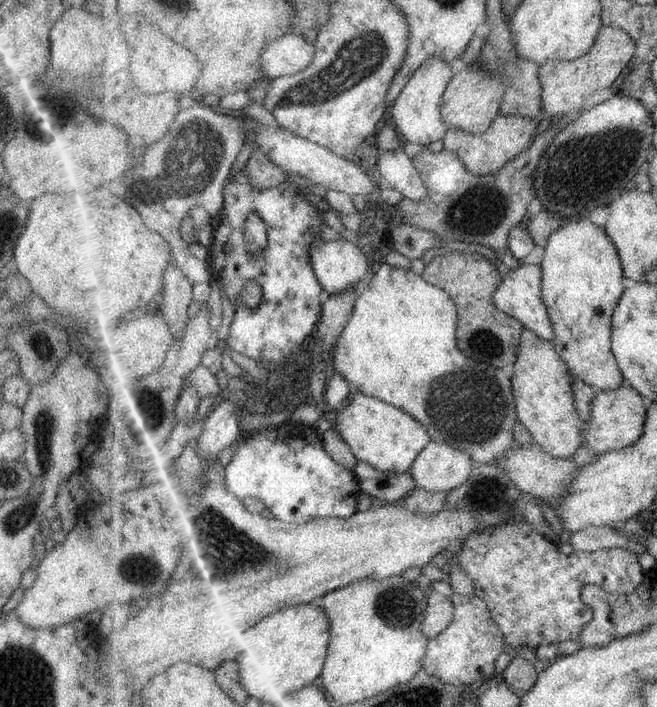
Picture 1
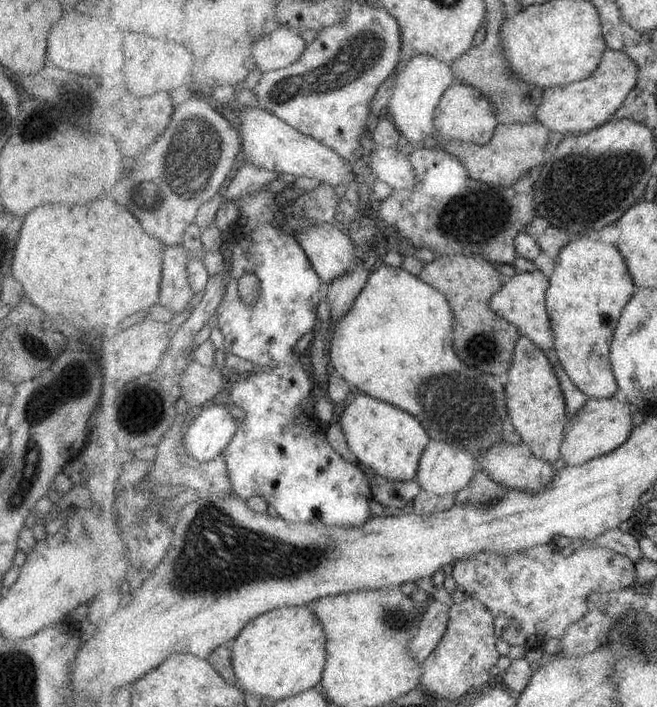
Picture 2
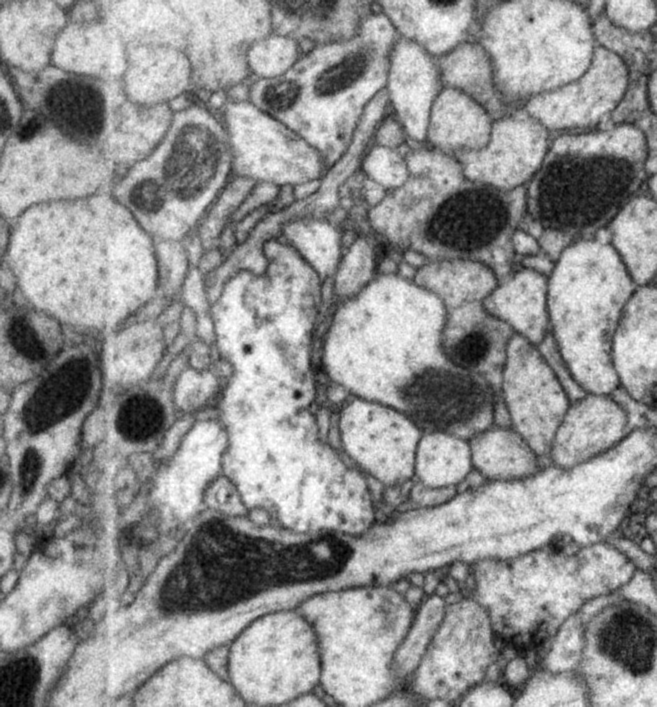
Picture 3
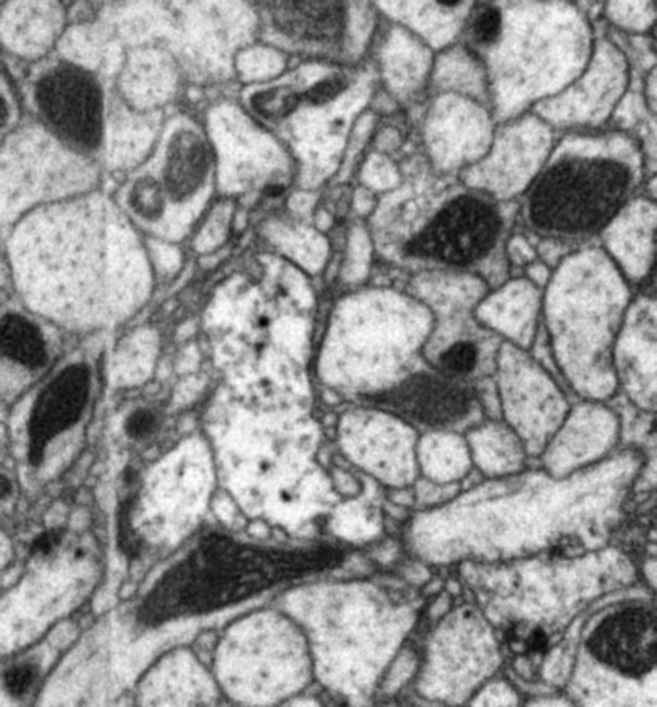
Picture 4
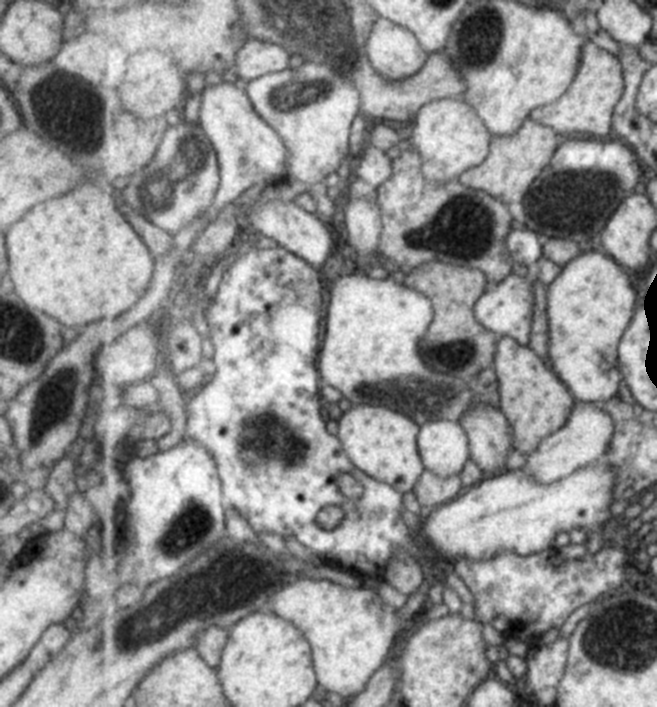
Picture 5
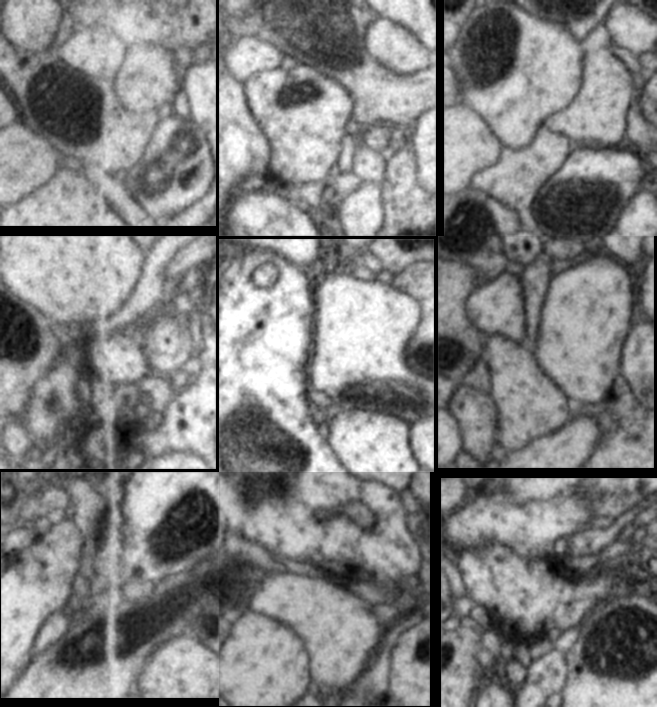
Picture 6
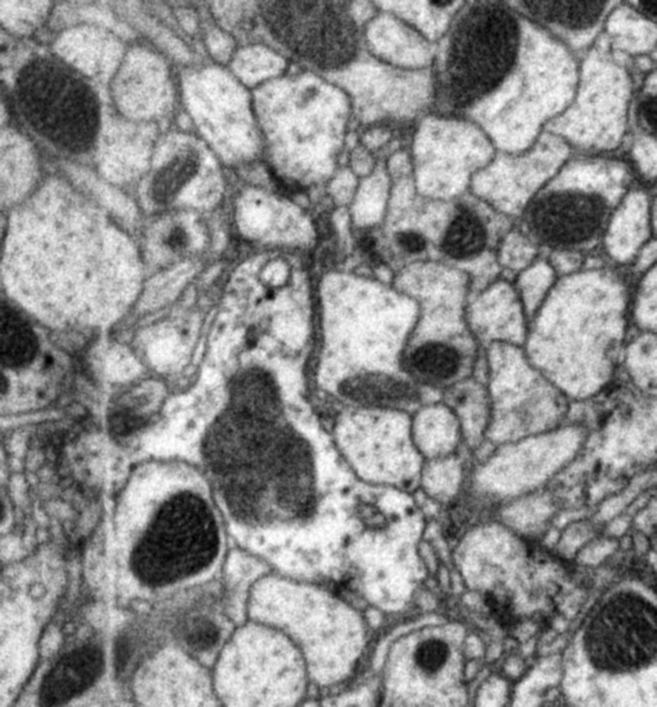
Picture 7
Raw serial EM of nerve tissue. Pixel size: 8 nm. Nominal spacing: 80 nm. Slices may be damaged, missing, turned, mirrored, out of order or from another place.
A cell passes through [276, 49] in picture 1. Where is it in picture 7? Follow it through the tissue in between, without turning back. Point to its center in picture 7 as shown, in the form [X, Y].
[254, 63]

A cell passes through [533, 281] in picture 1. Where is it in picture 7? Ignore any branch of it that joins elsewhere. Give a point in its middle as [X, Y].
[499, 314]

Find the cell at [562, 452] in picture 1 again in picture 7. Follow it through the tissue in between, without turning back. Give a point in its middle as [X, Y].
[525, 403]

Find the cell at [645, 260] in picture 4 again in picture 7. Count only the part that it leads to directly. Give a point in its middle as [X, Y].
[630, 229]

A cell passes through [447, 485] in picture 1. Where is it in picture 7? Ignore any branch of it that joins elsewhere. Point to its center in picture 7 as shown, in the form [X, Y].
[438, 431]

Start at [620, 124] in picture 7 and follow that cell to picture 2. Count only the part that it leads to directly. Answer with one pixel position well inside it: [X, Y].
[580, 109]

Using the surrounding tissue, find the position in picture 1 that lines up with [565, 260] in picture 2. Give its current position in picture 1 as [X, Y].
[555, 254]

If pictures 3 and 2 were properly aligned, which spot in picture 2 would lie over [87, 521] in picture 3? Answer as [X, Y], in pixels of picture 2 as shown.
[85, 514]

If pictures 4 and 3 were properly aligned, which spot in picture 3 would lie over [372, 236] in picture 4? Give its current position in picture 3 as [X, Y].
[377, 227]

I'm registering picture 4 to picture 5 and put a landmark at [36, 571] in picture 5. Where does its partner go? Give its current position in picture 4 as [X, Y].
[43, 566]

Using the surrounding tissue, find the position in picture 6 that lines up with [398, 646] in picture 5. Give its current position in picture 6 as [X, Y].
[390, 643]

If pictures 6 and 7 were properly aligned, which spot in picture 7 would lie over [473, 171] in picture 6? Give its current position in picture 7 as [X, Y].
[468, 171]

